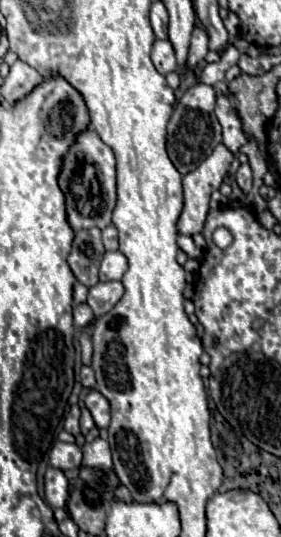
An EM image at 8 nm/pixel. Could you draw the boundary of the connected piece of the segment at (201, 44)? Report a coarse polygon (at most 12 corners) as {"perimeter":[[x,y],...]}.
{"perimeter":[[194,27],[188,67],[194,67],[208,53],[206,29]]}

